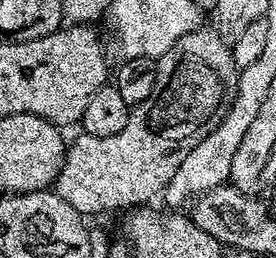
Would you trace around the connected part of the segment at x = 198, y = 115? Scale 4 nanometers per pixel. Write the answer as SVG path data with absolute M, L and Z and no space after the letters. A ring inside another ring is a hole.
M201 26L195 28L190 34L184 34L182 38L178 38L178 42L174 42L174 46L170 46L170 50L166 50L166 54L162 54L156 60L156 81L154 82L154 90L150 90L150 98L146 98L146 102L135 105L128 113L128 121L126 122L126 130L122 130L118 134L114 134L110 138L94 138L93 136L77 135L76 141L67 145L64 154L64 165L58 174L54 191L56 195L62 197L66 202L70 202L70 206L74 206L74 210L78 210L81 216L91 218L99 212L112 212L115 208L124 208L123 210L131 210L147 205L152 199L159 197L164 189L168 187L170 178L174 178L174 174L178 170L178 166L182 166L182 158L186 158L186 154L190 154L190 150L194 150L194 146L198 146L198 142L202 142L209 134L213 132L222 122L222 118L230 110L230 106L236 97L238 90L238 78L240 73L232 57L232 49L225 44L224 39L218 35L215 27Z

